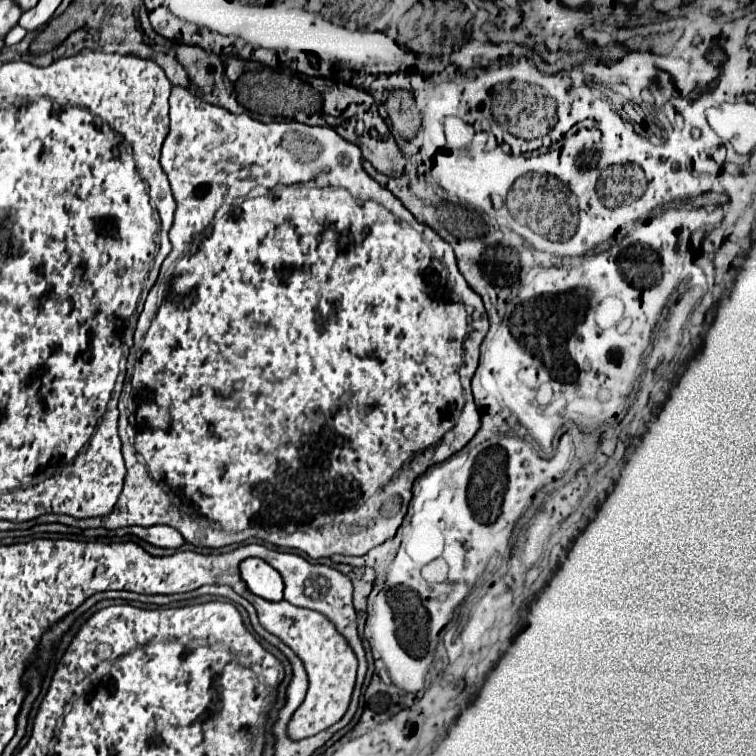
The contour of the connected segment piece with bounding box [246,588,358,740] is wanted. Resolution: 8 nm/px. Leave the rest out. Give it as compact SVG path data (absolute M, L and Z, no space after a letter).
M246 588L246 600L256 608L258 620L264 626L264 630L278 636L288 648L294 650L294 654L306 666L310 686L304 702L298 706L298 710L292 714L288 722L288 738L302 740L336 724L348 710L350 694L356 680L356 668L358 668L356 656L348 646L348 642L344 640L344 636L320 612L308 608L296 608L286 600L268 602L264 598L250 594L248 588Z

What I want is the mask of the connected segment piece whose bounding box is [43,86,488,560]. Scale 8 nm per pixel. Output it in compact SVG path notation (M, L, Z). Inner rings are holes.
M172 86L170 132L164 140L160 162L162 162L162 170L168 174L172 194L178 204L176 214L174 214L174 226L170 230L172 256L170 256L168 264L172 260L176 260L180 254L184 254L184 258L178 258L172 264L172 270L168 270L166 282L164 282L164 300L160 302L160 306L158 304L158 282L148 293L137 321L133 338L134 344L127 358L126 386L124 386L126 390L122 392L120 402L118 402L118 410L120 410L118 434L122 440L122 456L124 456L126 470L128 470L126 480L124 480L124 490L122 490L112 514L88 519L46 514L44 522L61 523L81 530L98 528L98 526L114 530L118 526L132 526L132 524L138 524L138 526L168 524L168 526L176 528L186 538L186 542L190 542L194 546L206 546L206 548L222 548L222 546L228 546L234 542L244 542L244 540L256 536L274 546L302 550L314 560L318 560L322 556L332 556L332 554L362 556L368 550L372 550L374 546L380 546L382 542L386 542L388 538L394 536L392 530L398 530L398 526L402 524L402 518L404 518L404 510L408 508L408 502L412 496L412 492L410 492L412 482L428 466L438 464L438 462L446 460L448 456L452 456L454 452L458 452L480 428L480 412L478 412L468 388L464 388L464 396L462 396L462 384L460 384L460 376L458 376L460 368L476 368L474 360L478 360L476 352L472 352L472 350L468 352L466 342L474 342L474 344L482 342L478 338L482 334L478 334L478 332L474 334L472 328L468 330L468 312L466 312L464 304L478 310L478 320L472 320L472 322L488 324L488 316L486 316L482 298L462 278L450 244L444 242L428 226L420 224L390 190L382 188L376 180L372 180L366 174L366 170L362 168L360 158L362 158L360 148L356 144L344 140L342 136L338 136L332 128L306 126L300 122L262 124L258 120L252 120L248 114L234 116L232 112L228 112L220 106L202 102L200 98L192 96L182 86ZM324 170L330 170L332 178L336 178L336 180L332 180L334 187L319 188L313 182L308 182L308 180L314 180L316 176L320 176ZM276 184L294 185L280 186L278 190L274 190L266 196L244 198L254 186L272 188ZM448 272L452 274L452 286L456 286L456 294L460 294L460 298L448 286Z

